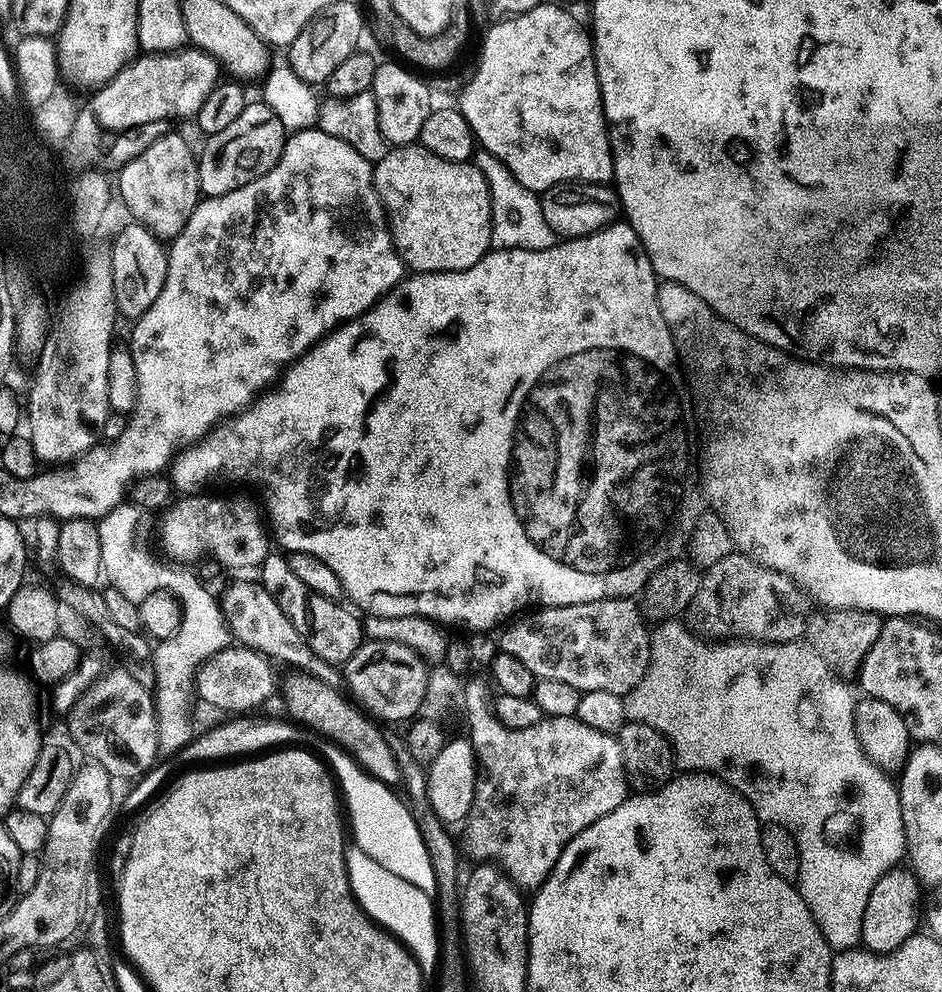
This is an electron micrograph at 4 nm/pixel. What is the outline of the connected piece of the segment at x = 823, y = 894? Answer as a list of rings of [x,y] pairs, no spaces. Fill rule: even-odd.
[[[669,618],[657,623],[651,629],[652,653],[648,659],[648,669],[644,677],[624,697],[624,715],[629,721],[645,723],[661,733],[667,743],[672,745],[672,755],[681,769],[689,772],[707,772],[724,780],[735,791],[742,793],[750,802],[750,806],[764,824],[786,826],[790,834],[798,842],[800,851],[800,879],[798,887],[800,896],[806,902],[810,914],[814,914],[814,922],[818,922],[818,930],[822,930],[822,938],[831,946],[833,953],[844,952],[861,943],[860,919],[866,910],[866,902],[870,898],[870,890],[882,874],[897,867],[905,859],[904,823],[900,809],[900,794],[893,777],[873,764],[871,758],[864,753],[856,737],[856,700],[847,688],[845,681],[832,671],[831,666],[812,649],[811,643],[790,640],[787,644],[769,644],[767,642],[705,642],[694,640],[686,632],[681,621]]]

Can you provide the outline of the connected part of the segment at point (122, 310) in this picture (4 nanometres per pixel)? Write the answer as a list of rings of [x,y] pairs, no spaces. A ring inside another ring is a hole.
[[[133,222],[111,241],[110,253],[113,266],[113,290],[119,315],[139,318],[162,294],[162,286],[168,273],[168,248],[165,241],[152,228],[141,222]]]

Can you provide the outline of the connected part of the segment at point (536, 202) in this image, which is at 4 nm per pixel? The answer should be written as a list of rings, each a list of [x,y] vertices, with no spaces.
[[[483,150],[477,151],[474,156],[476,167],[482,170],[482,174],[488,183],[490,198],[492,199],[492,248],[499,250],[501,248],[525,248],[526,250],[546,250],[550,246],[558,243],[558,237],[550,222],[546,222],[546,214],[542,214],[540,205],[540,196],[531,192],[522,182],[514,178],[511,170],[499,160],[494,154]]]

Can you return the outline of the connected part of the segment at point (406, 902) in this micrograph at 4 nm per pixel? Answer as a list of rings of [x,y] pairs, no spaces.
[[[349,847],[346,859],[352,893],[356,895],[356,900],[364,909],[364,913],[381,928],[391,932],[415,956],[423,973],[435,973],[438,968],[438,952],[436,956],[436,916],[432,913],[433,897],[418,890],[418,886],[410,886],[410,882],[398,878],[398,874],[390,874],[386,866],[378,866],[378,862],[374,862],[374,858],[367,856],[361,848]]]

